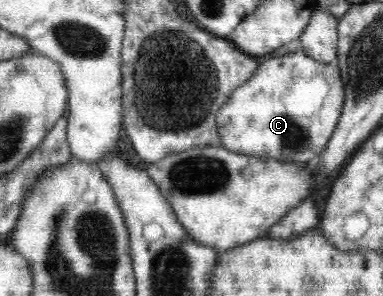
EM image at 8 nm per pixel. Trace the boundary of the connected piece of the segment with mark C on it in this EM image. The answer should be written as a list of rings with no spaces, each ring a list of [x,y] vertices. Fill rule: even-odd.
[[[298,49],[283,56],[270,57],[263,61],[253,76],[237,87],[221,108],[215,120],[223,148],[242,155],[269,155],[281,161],[297,165],[307,163],[319,155],[337,126],[345,102],[345,85],[339,75],[337,64],[323,63]]]

